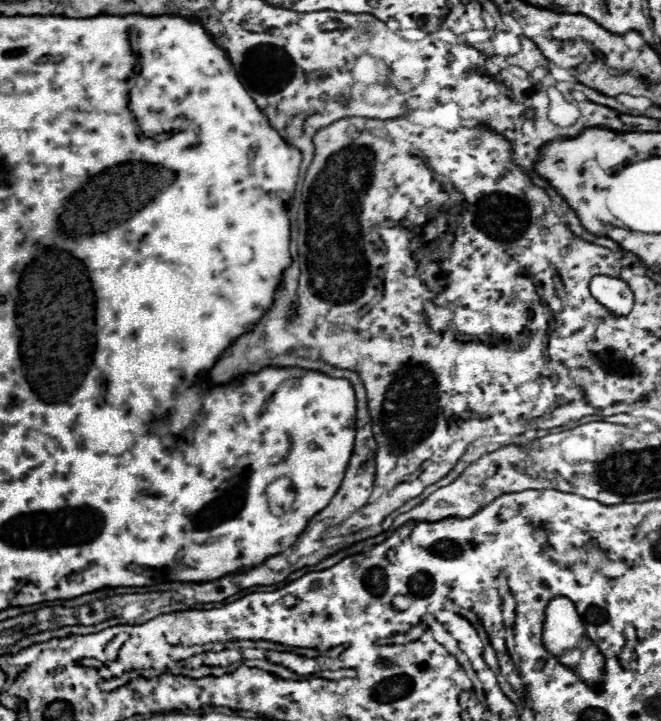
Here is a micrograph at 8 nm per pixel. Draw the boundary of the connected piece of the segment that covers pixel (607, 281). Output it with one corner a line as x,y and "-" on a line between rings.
594,276
590,282
590,292
598,304
602,304
614,316
628,316
634,306
634,294
620,278

